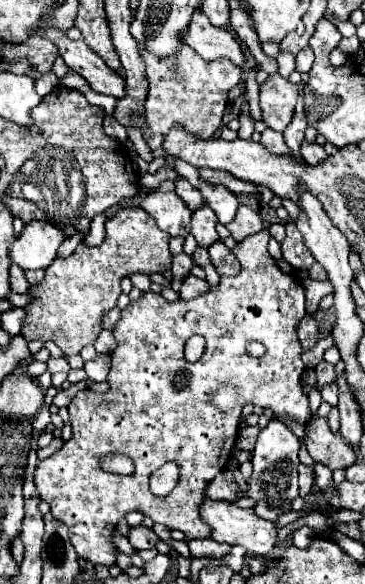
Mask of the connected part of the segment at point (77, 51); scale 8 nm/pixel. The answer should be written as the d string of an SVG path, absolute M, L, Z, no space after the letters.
M34 29L32 35L34 33L46 35L58 47L60 57L66 61L66 65L88 81L90 89L102 95L112 95L116 99L122 99L122 95L126 95L126 79L122 79L122 75L118 75L102 59L98 59L98 55L90 47L86 47L84 41L70 41L56 29Z

